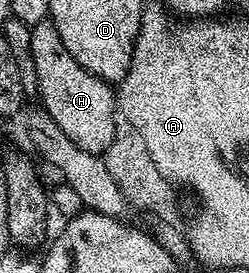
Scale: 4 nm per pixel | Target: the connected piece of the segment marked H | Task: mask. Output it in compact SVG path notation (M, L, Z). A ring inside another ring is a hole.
M48 20L30 27L31 66L35 69L35 86L39 89L42 109L77 147L102 156L115 136L117 125L117 94L112 83L93 76L61 44L54 22Z

